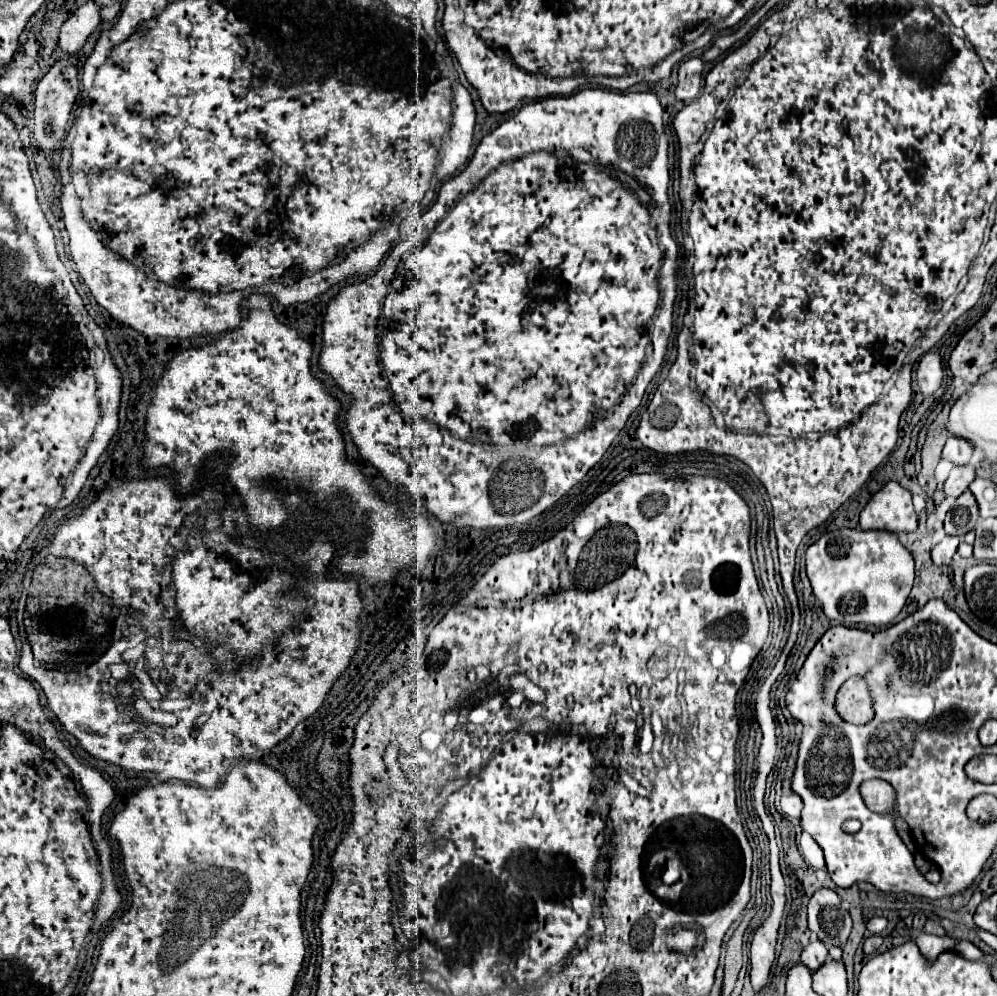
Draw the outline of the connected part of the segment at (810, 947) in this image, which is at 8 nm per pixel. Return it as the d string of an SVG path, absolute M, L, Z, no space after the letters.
M811 936L811 938L809 938L809 944L805 946L805 950L803 950L803 954L801 954L801 962L803 962L809 970L817 970L827 958L829 958L827 946L821 944L821 942L817 940L817 936Z

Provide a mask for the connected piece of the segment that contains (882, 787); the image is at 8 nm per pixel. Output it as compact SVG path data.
M867 780L861 786L863 800L869 810L873 812L889 812L895 804L893 788L883 780Z

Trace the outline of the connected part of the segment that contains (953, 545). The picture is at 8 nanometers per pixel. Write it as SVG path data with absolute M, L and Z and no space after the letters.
M945 536L943 542L939 542L933 548L933 562L937 566L949 564L951 558L953 558L953 554L955 554L955 550L957 550L957 546L959 546L959 538L957 536Z

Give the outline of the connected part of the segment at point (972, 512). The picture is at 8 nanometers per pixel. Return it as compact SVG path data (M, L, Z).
M967 489L955 500L951 512L947 514L944 521L945 533L957 534L957 536L963 537L965 532L973 530L977 518L979 518L977 500L971 494L971 491Z

